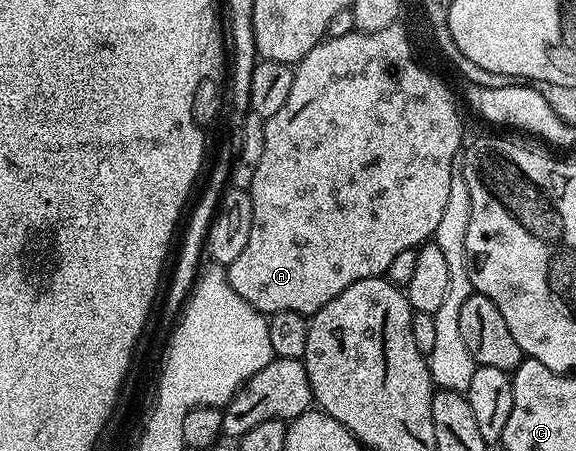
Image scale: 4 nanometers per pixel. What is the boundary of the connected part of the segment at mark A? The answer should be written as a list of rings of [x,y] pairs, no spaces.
[[[396,23],[382,30],[377,30],[374,33],[354,31],[347,35],[339,35],[338,37],[326,36],[315,47],[311,47],[311,51],[307,51],[307,55],[303,55],[303,59],[297,62],[293,69],[293,78],[297,80],[297,85],[291,83],[291,91],[283,103],[285,109],[279,107],[279,111],[275,111],[275,115],[271,115],[266,120],[265,138],[263,139],[263,159],[259,159],[259,167],[255,167],[255,179],[248,190],[251,195],[251,211],[253,212],[251,236],[247,239],[247,247],[243,247],[243,252],[237,256],[235,263],[227,266],[229,282],[235,291],[235,295],[239,295],[248,305],[257,309],[260,313],[266,315],[278,313],[279,311],[295,311],[296,313],[306,315],[318,313],[320,309],[327,307],[327,303],[331,303],[331,299],[335,299],[335,295],[339,295],[339,291],[347,291],[347,287],[351,287],[351,283],[359,283],[359,279],[385,275],[397,255],[402,254],[403,251],[407,251],[408,249],[416,250],[418,247],[426,244],[432,238],[433,232],[439,227],[439,218],[442,217],[443,210],[447,208],[447,198],[451,192],[451,167],[458,160],[459,154],[463,149],[463,140],[461,141],[461,117],[457,114],[457,105],[453,102],[453,97],[449,94],[448,87],[439,78],[432,77],[413,58],[413,49],[409,46],[409,37],[400,27],[401,25]]]

